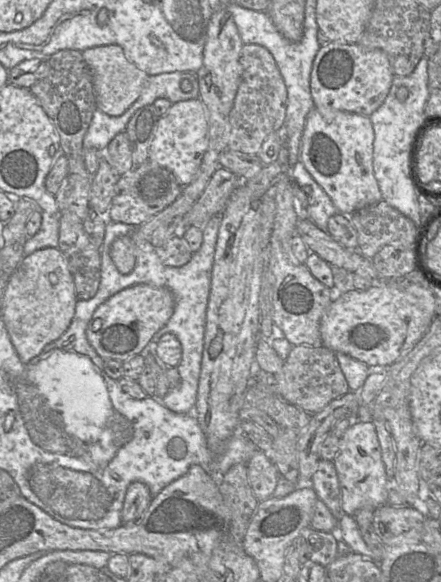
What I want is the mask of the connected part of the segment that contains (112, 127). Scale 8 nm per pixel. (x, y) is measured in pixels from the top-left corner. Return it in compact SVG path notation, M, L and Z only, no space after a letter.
M133 103L120 116L109 116L97 108L83 139L84 150L93 148L104 153L110 141L117 134L126 130L130 118L141 107L135 108Z

